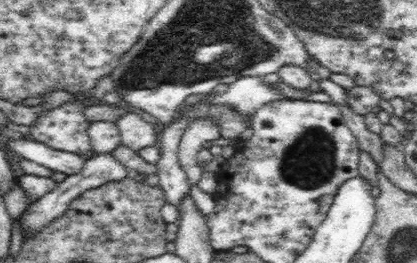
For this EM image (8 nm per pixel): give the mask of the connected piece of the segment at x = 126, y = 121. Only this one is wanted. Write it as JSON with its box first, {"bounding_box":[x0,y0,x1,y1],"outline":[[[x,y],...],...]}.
{"bounding_box":[115,113,157,152],"outline":[[[125,113],[115,123],[121,132],[122,145],[129,147],[133,152],[156,145],[157,135],[154,125],[147,123],[139,115]]]}

